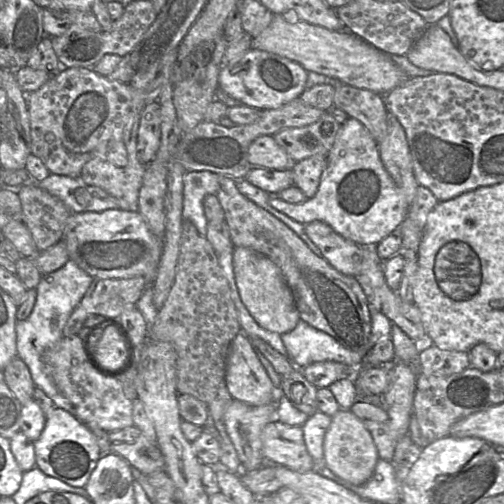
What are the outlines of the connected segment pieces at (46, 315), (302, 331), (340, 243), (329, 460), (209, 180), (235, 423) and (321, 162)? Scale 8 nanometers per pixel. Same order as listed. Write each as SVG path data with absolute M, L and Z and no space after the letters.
M69 260L60 269L42 277L36 287L37 297L34 308L26 320L16 323L17 356L29 368L34 385L45 392L56 408L61 408L75 416L71 402L58 390L47 374L43 361L44 352L63 337L63 329L74 309L78 306L94 278Z
M300 320L290 332L281 335L287 357L302 369L315 362L334 361L358 366L365 355L348 350L329 334Z
M319 220L305 224L304 229L322 252L322 257L337 271L349 276L360 273L363 257L359 245L345 239L330 225Z
M340 408L331 417L323 444L323 465L337 477L354 485L366 483L373 475L379 459L373 438L363 422L350 410Z
M190 171L183 176L183 220L188 220L195 225L203 237L207 234L207 219L204 212L204 198L209 194L216 195L219 190L220 174L210 171Z
M233 399L224 414L224 423L227 433L235 447L241 463L242 472L250 472L259 469L265 463L262 453L261 434L265 426L276 419L275 403L263 406L252 406Z
M315 155L293 163L291 167L294 185L301 189L307 198L314 197L318 191L326 159L326 156Z

